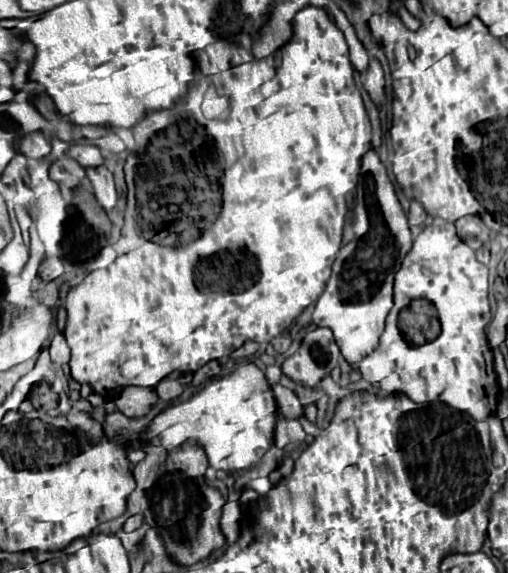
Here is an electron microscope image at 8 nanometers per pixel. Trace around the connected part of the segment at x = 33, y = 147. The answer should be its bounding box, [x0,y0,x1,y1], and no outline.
[20,132,52,158]

